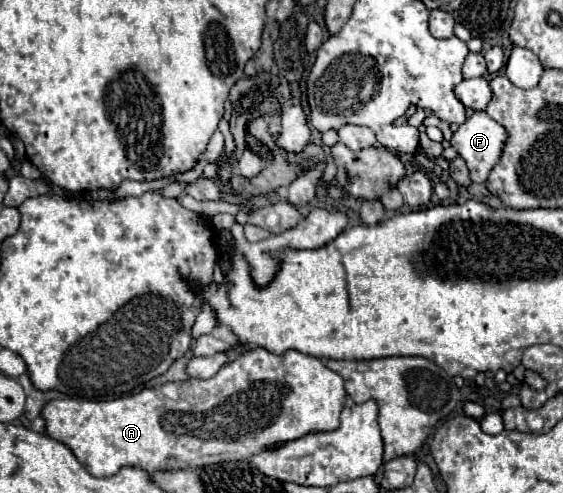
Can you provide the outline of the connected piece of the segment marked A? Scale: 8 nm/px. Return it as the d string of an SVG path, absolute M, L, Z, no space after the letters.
M257 347L227 363L207 381L187 379L179 383L165 383L161 387L147 387L135 395L111 401L53 399L45 405L41 415L49 437L67 445L91 475L109 477L121 467L137 467L153 473L203 467L211 463L217 465L221 461L243 461L309 433L327 433L337 429L343 401L343 379L335 371L327 369L321 359L301 355L299 351L275 355Z

